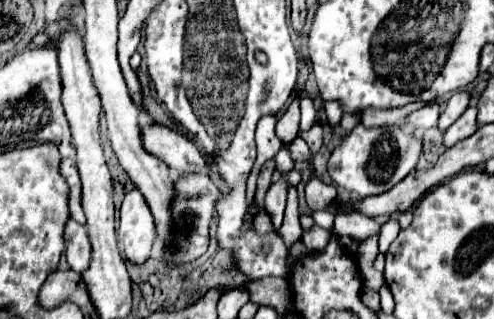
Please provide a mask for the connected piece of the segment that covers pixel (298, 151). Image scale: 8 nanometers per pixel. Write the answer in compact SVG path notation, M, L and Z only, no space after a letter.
M300 136L288 145L288 151L294 161L311 161L310 149Z

